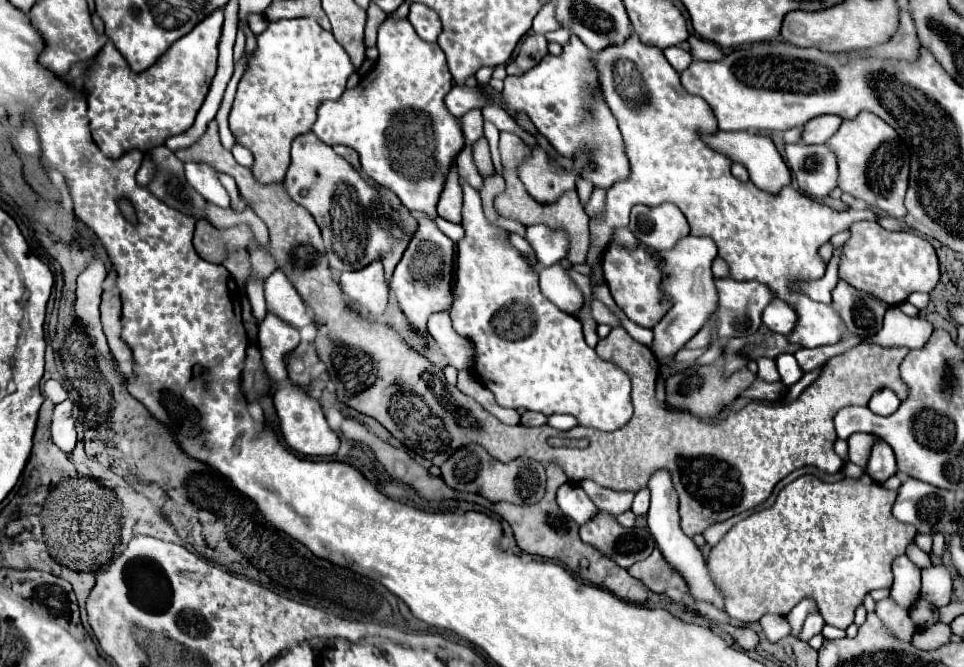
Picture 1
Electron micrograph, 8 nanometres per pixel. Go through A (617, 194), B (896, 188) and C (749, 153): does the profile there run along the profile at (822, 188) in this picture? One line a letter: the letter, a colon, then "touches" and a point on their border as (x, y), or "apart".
A: touches (808, 195)
B: touches (836, 160)
C: touches (788, 168)

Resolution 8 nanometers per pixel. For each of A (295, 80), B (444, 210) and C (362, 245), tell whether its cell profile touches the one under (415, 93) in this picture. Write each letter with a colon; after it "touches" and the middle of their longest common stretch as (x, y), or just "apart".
A: touches (321, 105)
B: touches (442, 187)
C: touches (398, 197)

